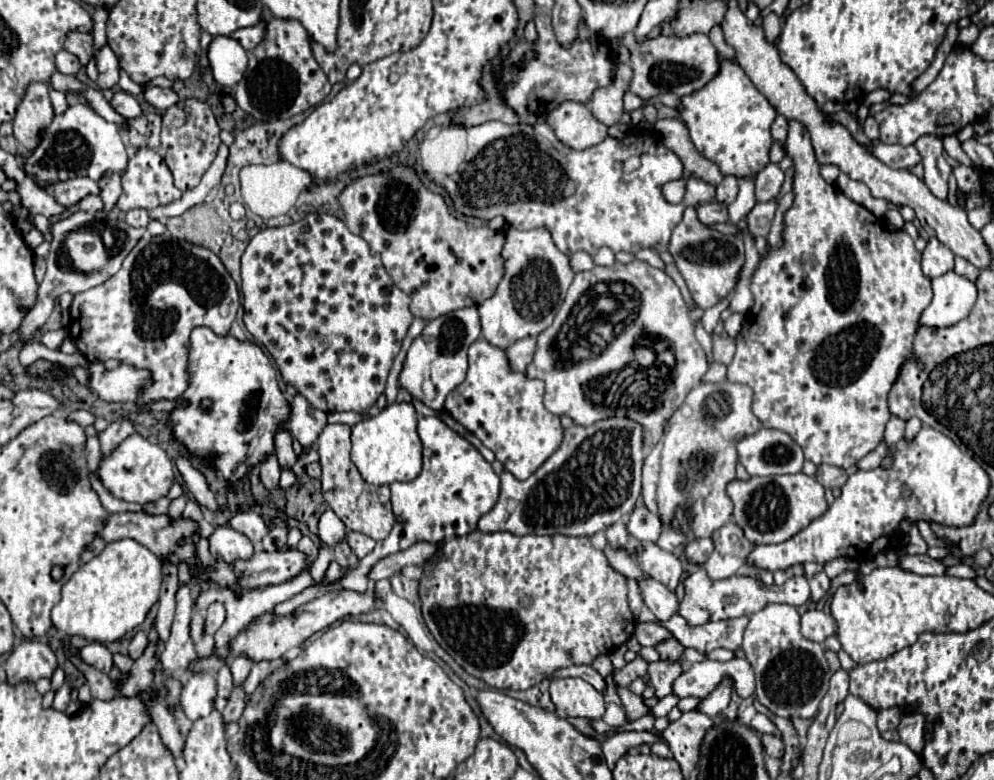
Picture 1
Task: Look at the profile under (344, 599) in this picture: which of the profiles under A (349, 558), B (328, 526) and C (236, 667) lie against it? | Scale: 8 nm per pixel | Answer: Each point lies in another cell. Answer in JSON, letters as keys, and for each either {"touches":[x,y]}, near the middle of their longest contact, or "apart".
{"A":"apart","B":"apart","C":{"touches":[244,656]}}

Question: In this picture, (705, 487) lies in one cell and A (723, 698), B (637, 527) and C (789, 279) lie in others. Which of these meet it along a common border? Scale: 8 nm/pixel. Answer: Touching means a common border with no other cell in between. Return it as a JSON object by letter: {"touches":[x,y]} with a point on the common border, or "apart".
{"A":"apart","B":{"touches":[658,517]},"C":{"touches":[752,398]}}

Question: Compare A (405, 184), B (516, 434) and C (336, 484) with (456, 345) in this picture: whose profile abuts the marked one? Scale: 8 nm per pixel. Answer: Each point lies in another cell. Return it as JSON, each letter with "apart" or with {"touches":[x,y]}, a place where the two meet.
{"A":{"touches":[451,311]},"B":{"touches":[454,418]},"C":"apart"}

